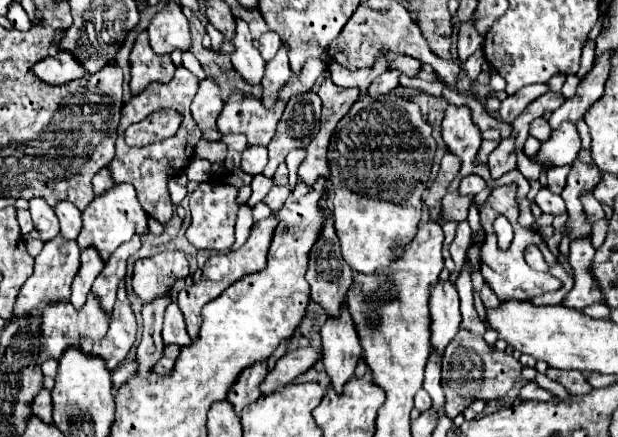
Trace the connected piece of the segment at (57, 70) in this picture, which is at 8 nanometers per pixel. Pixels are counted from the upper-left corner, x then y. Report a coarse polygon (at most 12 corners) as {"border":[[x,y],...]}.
{"border":[[72,54],[36,62],[34,74],[58,86],[80,78],[84,68]]}

